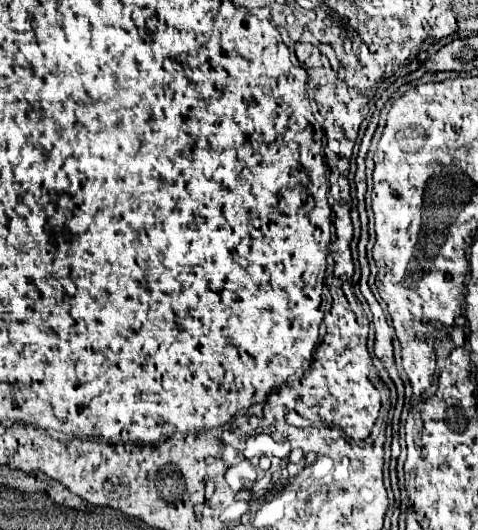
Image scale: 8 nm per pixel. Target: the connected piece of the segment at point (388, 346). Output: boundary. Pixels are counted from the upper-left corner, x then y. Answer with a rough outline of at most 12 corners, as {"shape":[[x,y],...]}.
{"shape":[[373,295],[369,301],[377,331],[375,355],[381,359],[403,397],[403,381],[395,367],[393,335]]}

